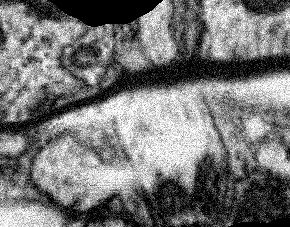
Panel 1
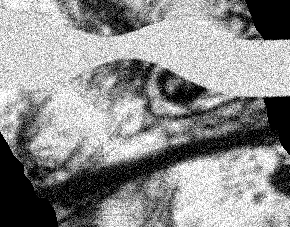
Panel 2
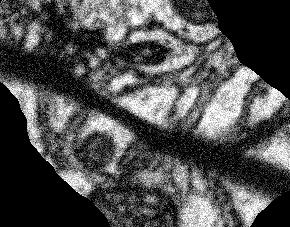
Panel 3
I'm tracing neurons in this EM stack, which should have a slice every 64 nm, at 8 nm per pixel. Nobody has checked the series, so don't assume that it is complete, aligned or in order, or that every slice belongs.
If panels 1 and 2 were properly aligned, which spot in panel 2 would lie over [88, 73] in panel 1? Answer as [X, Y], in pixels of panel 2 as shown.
[163, 99]

